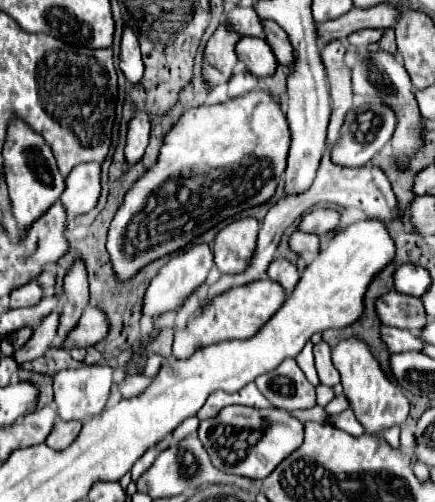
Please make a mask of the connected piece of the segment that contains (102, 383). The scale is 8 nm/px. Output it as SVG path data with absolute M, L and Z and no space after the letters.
M91 365L91 367L77 367L77 369L59 371L53 377L53 393L55 393L55 405L57 405L59 419L85 421L93 415L99 415L109 401L111 385L113 385L113 369L107 365Z

